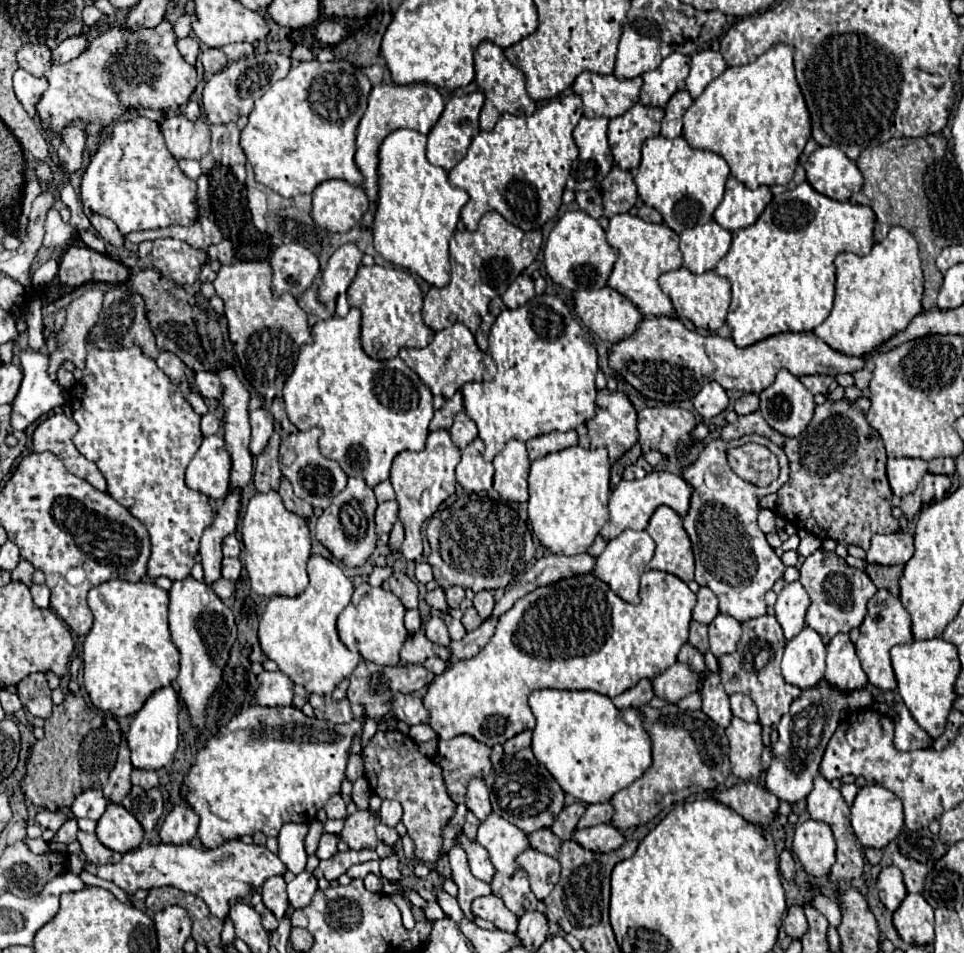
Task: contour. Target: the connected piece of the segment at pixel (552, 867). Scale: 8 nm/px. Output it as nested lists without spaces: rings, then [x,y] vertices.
[[[527,849],[523,851],[523,855],[519,855],[519,863],[529,873],[531,891],[535,893],[535,897],[545,899],[555,887],[555,883],[559,881],[559,869],[561,869],[559,861],[535,849]]]

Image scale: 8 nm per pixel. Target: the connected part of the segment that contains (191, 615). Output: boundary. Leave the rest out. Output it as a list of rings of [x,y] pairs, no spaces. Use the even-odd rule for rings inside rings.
[[[191,575],[181,579],[181,581],[173,581],[171,589],[169,589],[169,625],[171,625],[171,635],[173,635],[173,643],[181,653],[181,671],[177,677],[177,683],[181,687],[179,695],[185,701],[185,705],[189,707],[189,715],[193,725],[203,725],[203,715],[205,715],[205,707],[209,697],[213,695],[215,687],[221,681],[221,671],[229,659],[229,649],[237,637],[237,627],[235,627],[235,619],[231,609],[215,595],[215,591],[205,585],[203,581],[195,581]]]

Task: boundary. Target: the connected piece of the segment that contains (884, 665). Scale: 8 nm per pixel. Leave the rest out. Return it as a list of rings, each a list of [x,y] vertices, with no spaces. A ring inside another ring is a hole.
[[[879,589],[877,595],[869,601],[867,609],[869,609],[867,617],[865,617],[863,625],[859,627],[861,635],[859,635],[859,641],[855,643],[855,651],[857,651],[857,657],[861,661],[863,671],[867,673],[869,683],[881,691],[893,691],[897,687],[897,681],[893,675],[889,651],[893,645],[905,645],[905,643],[913,641],[911,617],[905,611],[905,607],[901,605],[899,597],[893,597],[887,589]]]

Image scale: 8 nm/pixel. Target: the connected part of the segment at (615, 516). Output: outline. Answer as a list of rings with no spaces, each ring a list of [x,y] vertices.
[[[653,471],[653,473],[647,473],[643,479],[635,479],[635,481],[621,481],[611,497],[609,497],[609,511],[611,511],[611,519],[609,523],[603,525],[601,529],[601,535],[605,539],[615,539],[619,537],[625,529],[645,529],[653,511],[659,507],[659,505],[667,505],[671,507],[673,511],[677,511],[681,517],[685,517],[685,513],[689,511],[689,499],[691,499],[691,485],[681,477],[681,475],[675,475],[675,473],[669,473],[669,471]]]

